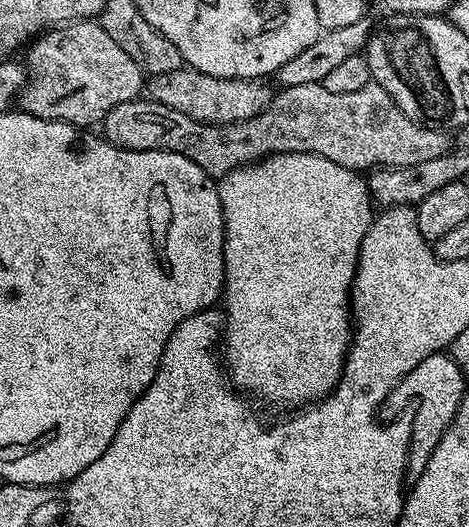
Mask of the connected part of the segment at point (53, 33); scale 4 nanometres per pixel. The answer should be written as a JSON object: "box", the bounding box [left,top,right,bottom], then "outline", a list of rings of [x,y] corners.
{"box":[16,21,144,129],"outline":[[[97,21],[53,28],[33,40],[25,55],[26,85],[16,103],[21,110],[41,119],[90,129],[93,123],[101,124],[102,118],[116,109],[116,105],[139,98],[144,91],[144,72],[140,65],[104,33]]]}

